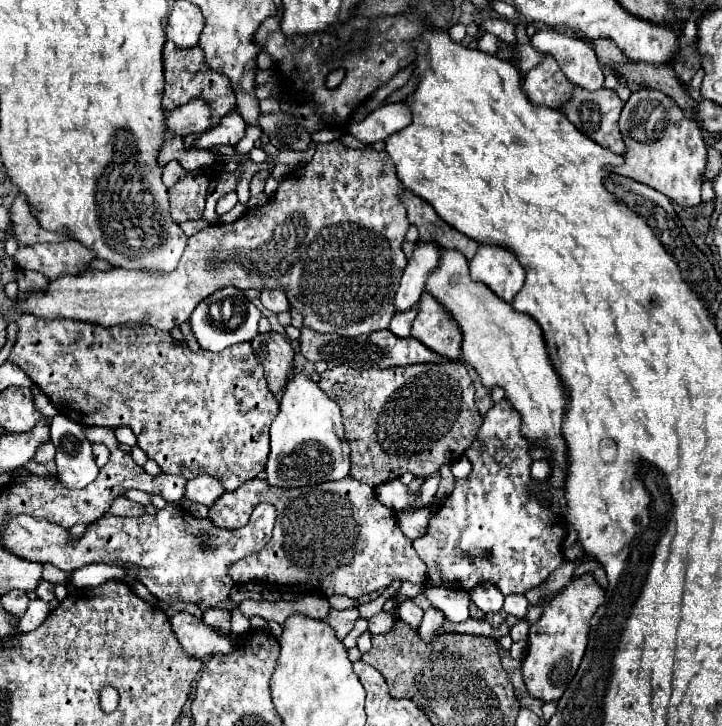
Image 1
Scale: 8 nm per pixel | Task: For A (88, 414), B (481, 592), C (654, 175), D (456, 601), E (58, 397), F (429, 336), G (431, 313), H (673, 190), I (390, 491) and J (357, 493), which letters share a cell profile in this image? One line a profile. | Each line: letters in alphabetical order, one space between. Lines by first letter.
A E
B
C H
D
F G
I
J

